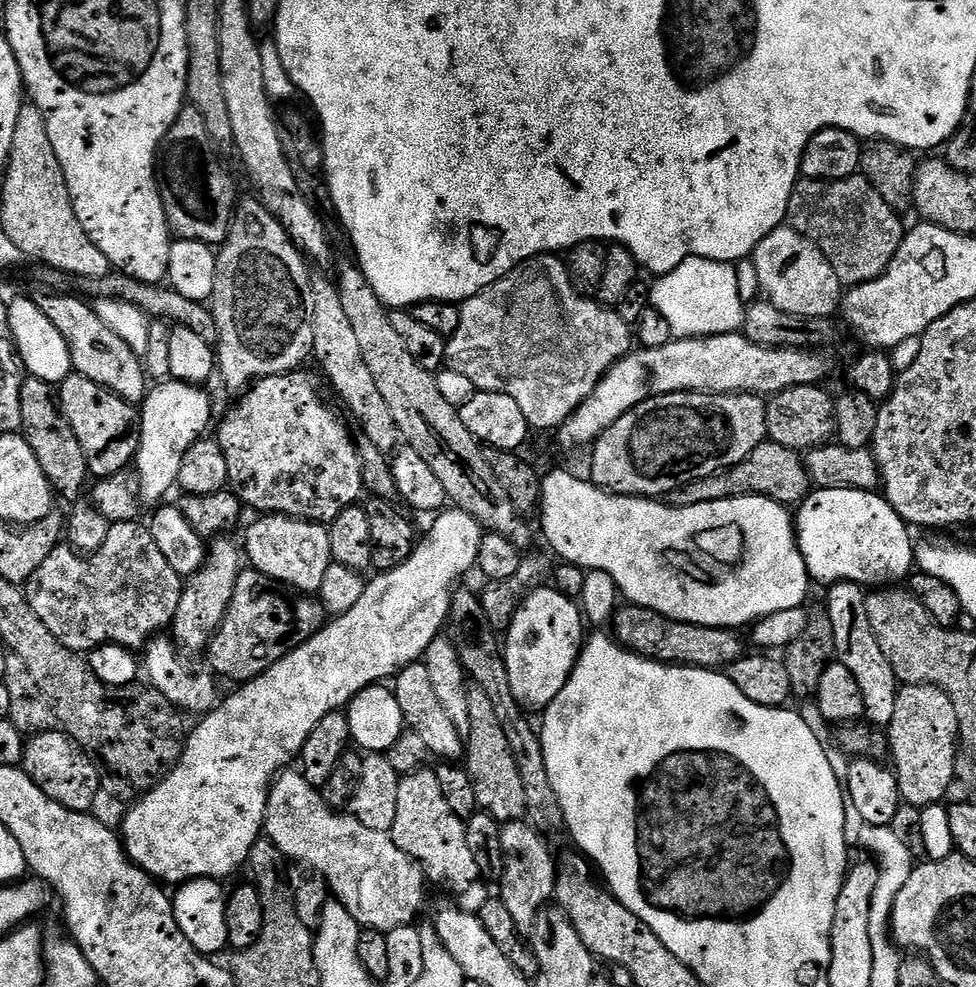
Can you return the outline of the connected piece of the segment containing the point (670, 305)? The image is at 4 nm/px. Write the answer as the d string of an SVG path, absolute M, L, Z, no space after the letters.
M692 256L659 277L655 283L651 307L657 308L662 318L670 322L673 337L721 336L743 329L746 301L740 296L738 274L731 263Z

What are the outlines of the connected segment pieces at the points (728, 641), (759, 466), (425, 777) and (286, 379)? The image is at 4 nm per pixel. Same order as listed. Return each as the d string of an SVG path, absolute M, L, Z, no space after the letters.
M617 607L614 612L614 625L616 624L614 639L621 648L627 648L635 656L673 666L720 670L735 663L745 653L746 649L733 629L682 623L649 608L623 607L620 609Z
M765 442L759 444L745 460L733 468L723 468L721 472L677 488L671 493L670 500L675 507L685 508L702 502L722 502L735 496L765 496L785 506L799 506L813 488L801 453L781 444Z
M428 771L413 772L401 779L398 814L390 835L393 842L419 864L429 885L437 884L448 892L468 892L482 876L474 850L468 845L469 829L461 817L449 812L440 776Z
M297 370L291 374L283 376L267 376L265 380L257 380L251 388L247 389L239 397L240 408L232 408L228 412L228 417L220 424L220 436L218 443L222 454L226 456L226 470L228 471L228 488L240 499L241 505L257 508L260 514L275 514L278 516L291 516L294 520L306 520L322 525L327 525L343 508L353 507L360 496L360 492L365 491L363 482L363 468L361 461L361 449L356 448L352 441L352 436L348 433L348 428L324 405L322 397L316 393L316 384L304 373L304 370Z

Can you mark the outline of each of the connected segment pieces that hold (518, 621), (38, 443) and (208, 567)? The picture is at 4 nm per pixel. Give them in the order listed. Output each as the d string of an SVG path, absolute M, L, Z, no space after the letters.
M541 586L531 592L514 614L512 625L506 629L508 641L503 641L502 657L509 672L510 688L514 698L524 710L549 708L562 694L562 686L570 678L580 649L586 643L585 617L575 599Z
M35 378L25 379L20 391L20 423L22 435L34 450L34 458L38 458L38 466L46 474L53 489L64 496L76 496L84 488L84 483L90 480L86 454L74 434L70 430L70 422L66 422L64 413L60 411L57 393L53 385L45 380Z
M232 538L213 539L204 557L204 564L194 575L184 580L182 598L178 602L178 614L174 614L170 632L173 632L171 635L185 649L203 649L211 641L212 636L220 629L220 623L223 622L226 610L234 598L234 586L242 571L242 552L237 541L235 544L228 539Z

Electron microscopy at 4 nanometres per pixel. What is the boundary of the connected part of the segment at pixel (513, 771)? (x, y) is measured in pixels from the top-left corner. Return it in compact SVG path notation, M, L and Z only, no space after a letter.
M475 686L469 687L466 703L470 706L470 730L466 733L466 771L474 786L477 809L497 822L523 821L527 810L526 792L522 788L521 775L502 725L494 714L493 704Z

